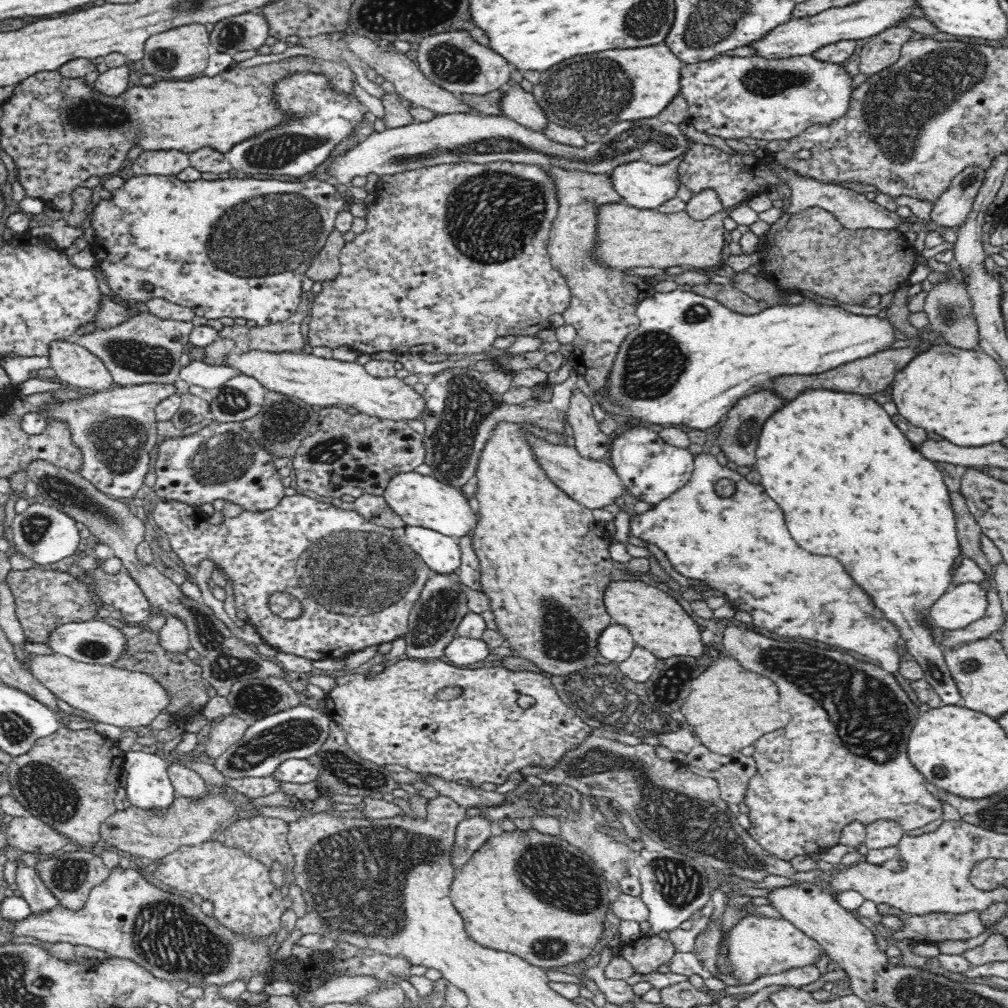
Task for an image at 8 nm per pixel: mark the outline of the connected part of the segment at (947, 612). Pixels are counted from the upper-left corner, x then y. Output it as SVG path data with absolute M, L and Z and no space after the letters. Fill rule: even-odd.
M967 582L946 591L930 608L928 614L934 626L946 630L966 628L986 612L986 589Z

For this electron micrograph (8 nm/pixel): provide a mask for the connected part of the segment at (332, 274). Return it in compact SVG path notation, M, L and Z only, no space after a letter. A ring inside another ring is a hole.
M335 229L329 236L326 245L318 252L305 275L312 281L330 281L334 279L341 270L339 253L345 246L343 234Z

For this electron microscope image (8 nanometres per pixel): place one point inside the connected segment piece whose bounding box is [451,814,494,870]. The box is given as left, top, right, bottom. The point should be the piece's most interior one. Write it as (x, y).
(474, 831)

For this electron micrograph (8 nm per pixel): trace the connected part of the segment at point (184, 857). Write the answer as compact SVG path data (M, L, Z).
M217 840L181 847L153 863L155 870L149 872L152 878L170 887L174 894L190 897L198 894L203 900L212 902L214 919L244 941L254 943L266 936L274 938L282 929L280 917L292 909L291 896L282 895L280 888L275 887L265 864Z

